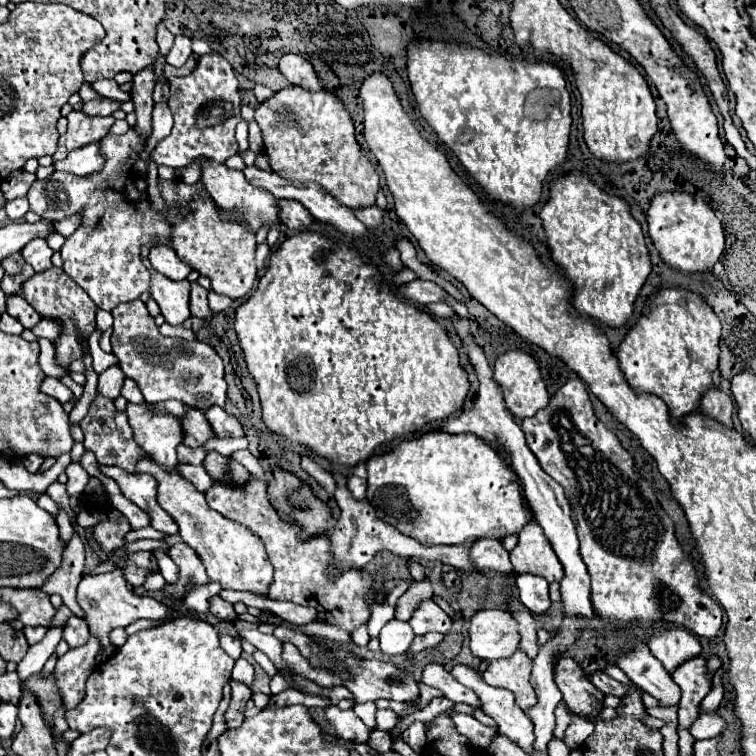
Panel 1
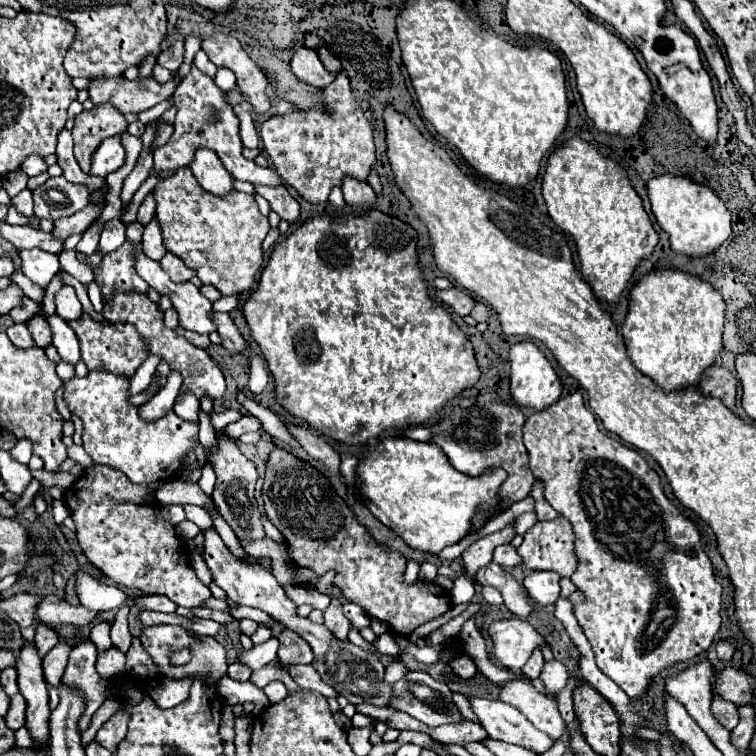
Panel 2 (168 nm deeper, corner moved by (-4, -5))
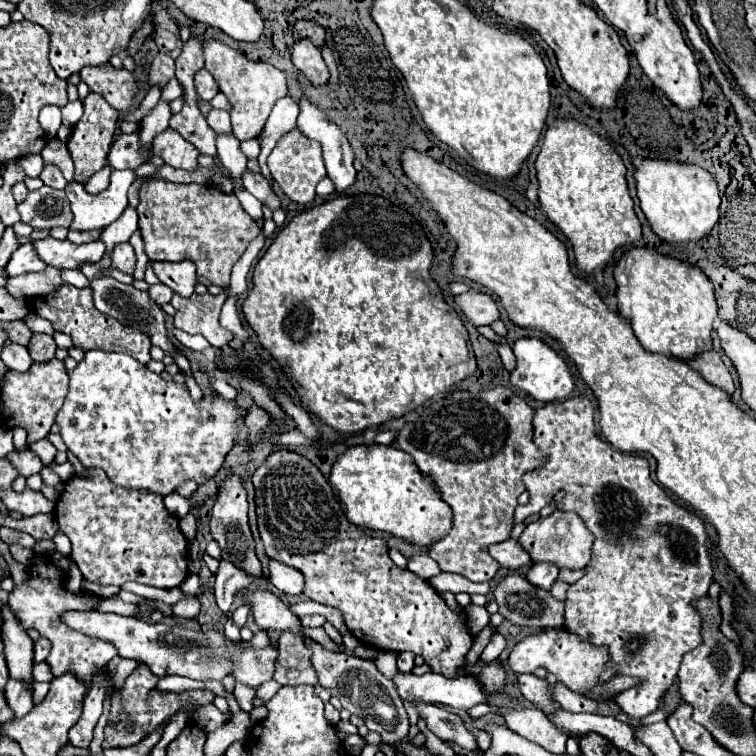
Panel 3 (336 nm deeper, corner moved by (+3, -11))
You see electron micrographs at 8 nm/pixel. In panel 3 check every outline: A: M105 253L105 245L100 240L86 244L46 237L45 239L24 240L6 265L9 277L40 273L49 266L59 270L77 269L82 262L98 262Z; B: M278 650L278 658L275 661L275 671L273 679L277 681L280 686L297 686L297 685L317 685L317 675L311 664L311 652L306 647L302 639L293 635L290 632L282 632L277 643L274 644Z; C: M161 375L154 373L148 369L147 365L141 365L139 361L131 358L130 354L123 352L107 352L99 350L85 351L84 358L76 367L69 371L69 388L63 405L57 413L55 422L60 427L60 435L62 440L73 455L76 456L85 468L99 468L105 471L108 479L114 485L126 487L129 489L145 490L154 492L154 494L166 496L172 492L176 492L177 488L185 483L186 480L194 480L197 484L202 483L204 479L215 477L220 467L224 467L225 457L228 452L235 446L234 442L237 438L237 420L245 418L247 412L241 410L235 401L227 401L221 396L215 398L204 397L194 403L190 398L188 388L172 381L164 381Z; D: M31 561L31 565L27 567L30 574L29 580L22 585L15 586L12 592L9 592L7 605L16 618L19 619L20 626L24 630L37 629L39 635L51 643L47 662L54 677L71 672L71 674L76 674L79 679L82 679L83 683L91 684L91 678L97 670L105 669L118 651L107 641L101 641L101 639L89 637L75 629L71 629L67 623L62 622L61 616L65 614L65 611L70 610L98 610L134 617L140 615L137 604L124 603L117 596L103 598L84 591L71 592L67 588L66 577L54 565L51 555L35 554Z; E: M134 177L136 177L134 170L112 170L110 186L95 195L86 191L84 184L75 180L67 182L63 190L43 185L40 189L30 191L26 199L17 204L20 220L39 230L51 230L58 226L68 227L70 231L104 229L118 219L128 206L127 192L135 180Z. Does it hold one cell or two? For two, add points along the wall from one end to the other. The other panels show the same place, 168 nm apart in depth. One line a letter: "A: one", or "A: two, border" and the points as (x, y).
A: two, border (30, 241), (36, 254), (49, 265)
B: one
C: one
D: one
E: two, border (63, 189), (72, 214), (68, 227)

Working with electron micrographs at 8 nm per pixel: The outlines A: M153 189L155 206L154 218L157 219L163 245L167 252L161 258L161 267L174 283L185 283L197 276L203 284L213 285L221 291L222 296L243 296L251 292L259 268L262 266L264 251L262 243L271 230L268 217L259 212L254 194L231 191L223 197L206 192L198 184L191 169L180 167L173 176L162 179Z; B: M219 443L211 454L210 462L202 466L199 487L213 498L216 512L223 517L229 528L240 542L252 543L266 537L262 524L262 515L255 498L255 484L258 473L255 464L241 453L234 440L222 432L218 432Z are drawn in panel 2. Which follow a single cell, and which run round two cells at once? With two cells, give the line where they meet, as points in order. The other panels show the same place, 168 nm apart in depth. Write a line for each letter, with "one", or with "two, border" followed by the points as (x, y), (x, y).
A: two, border (167, 252), (170, 251), (176, 254), (196, 274)
B: two, border (210, 462), (216, 476), (212, 496)

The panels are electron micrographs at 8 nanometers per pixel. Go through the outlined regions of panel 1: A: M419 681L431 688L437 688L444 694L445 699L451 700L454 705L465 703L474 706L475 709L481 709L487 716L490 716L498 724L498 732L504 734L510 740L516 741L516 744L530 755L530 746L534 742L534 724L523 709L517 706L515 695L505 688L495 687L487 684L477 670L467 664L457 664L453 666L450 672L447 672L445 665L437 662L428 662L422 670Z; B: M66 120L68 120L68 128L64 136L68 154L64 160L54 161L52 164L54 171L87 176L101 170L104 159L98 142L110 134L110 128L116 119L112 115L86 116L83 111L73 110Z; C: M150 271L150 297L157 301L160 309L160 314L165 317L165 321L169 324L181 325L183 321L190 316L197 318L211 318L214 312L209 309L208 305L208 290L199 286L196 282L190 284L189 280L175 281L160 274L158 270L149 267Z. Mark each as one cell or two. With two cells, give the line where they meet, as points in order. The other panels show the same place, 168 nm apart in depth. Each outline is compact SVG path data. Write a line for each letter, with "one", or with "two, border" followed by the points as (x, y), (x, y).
A: two, border (449, 673), (476, 695), (480, 708)
B: two, border (97, 143), (88, 143), (68, 152)
C: two, border (190, 284), (189, 311), (191, 315)

